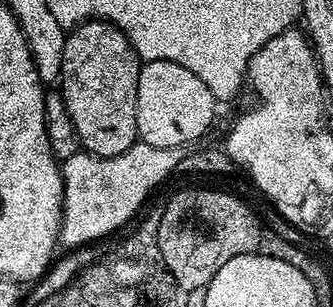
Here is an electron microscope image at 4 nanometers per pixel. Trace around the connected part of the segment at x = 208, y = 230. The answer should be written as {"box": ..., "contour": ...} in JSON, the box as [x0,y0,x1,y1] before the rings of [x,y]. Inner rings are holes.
{"box":[157,187,263,291],"contour":[[[187,187],[168,201],[167,208],[159,219],[157,255],[169,265],[169,276],[173,282],[181,285],[183,290],[192,291],[211,283],[217,269],[221,269],[225,261],[233,261],[233,257],[241,257],[246,251],[251,251],[251,247],[255,247],[255,239],[259,239],[263,230],[258,217],[251,212],[250,205],[242,203],[237,196],[230,195],[227,191],[214,191],[211,187]]]}

